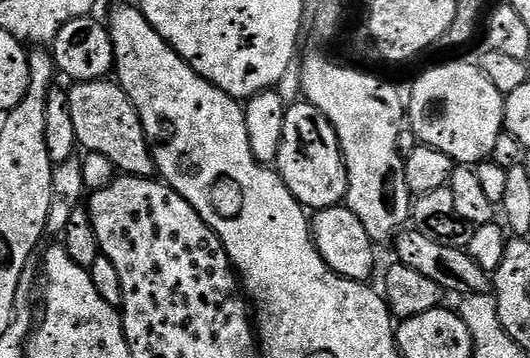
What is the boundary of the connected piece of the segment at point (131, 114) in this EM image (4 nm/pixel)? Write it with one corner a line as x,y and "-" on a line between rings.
109,80
79,82
69,88
70,113
77,142
87,152
105,155
125,176
152,177
152,150
145,138
140,116
119,84

